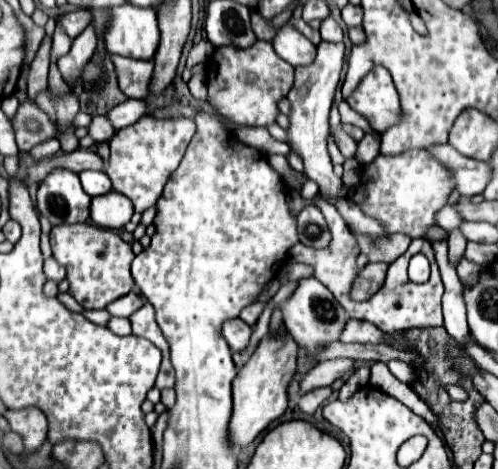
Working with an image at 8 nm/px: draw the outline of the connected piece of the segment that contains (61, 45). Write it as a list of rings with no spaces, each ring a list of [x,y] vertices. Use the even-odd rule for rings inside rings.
[[[57,25],[55,35],[53,35],[51,61],[57,61],[57,57],[63,57],[63,53],[67,53],[67,49],[71,49],[71,39],[69,39],[69,37],[67,37],[67,33]]]

